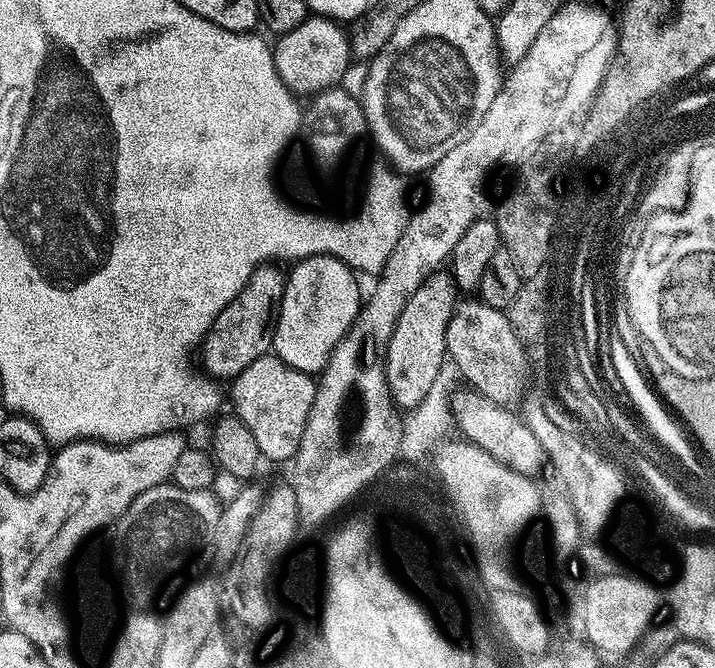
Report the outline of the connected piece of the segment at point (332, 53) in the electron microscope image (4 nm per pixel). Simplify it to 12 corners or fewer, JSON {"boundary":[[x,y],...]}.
{"boundary":[[309,15],[272,48],[284,85],[311,98],[345,79],[348,32]]}

